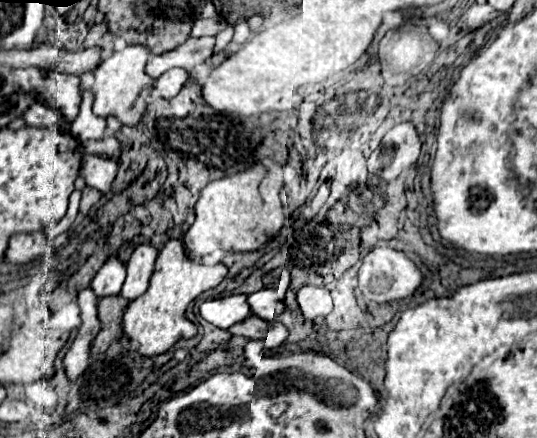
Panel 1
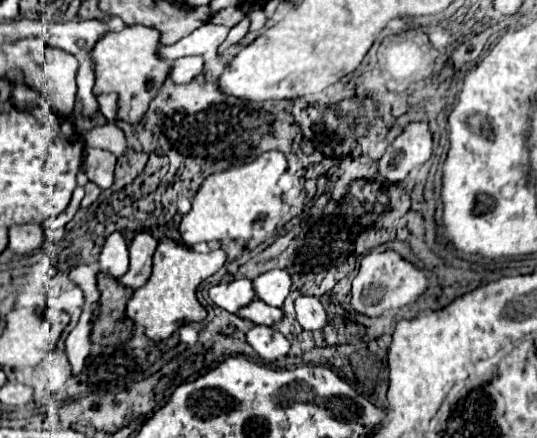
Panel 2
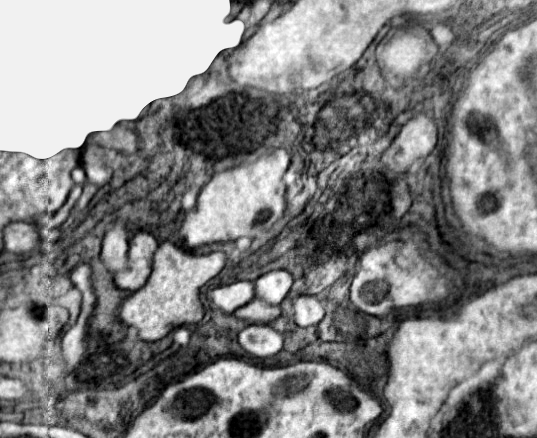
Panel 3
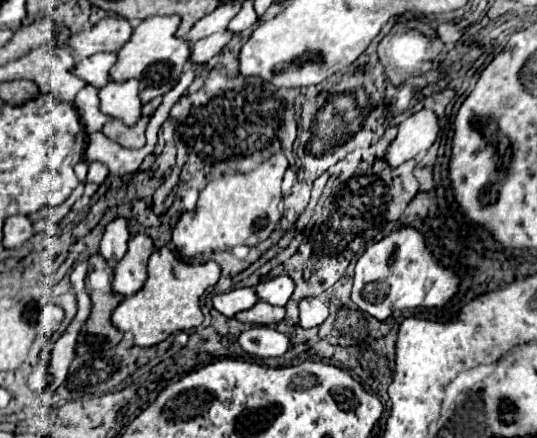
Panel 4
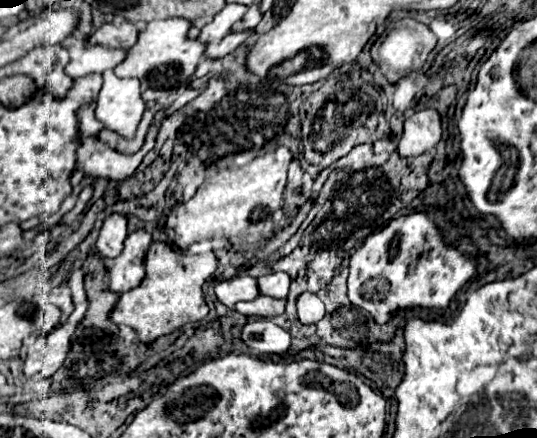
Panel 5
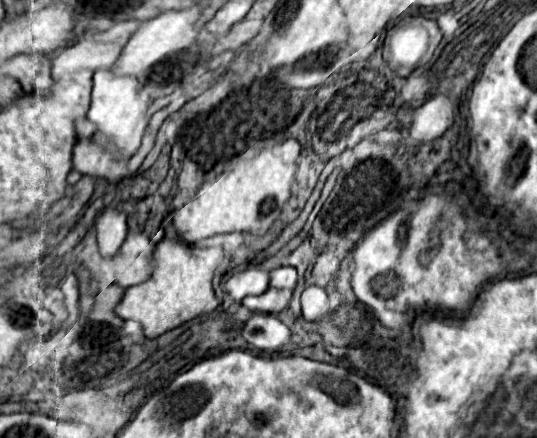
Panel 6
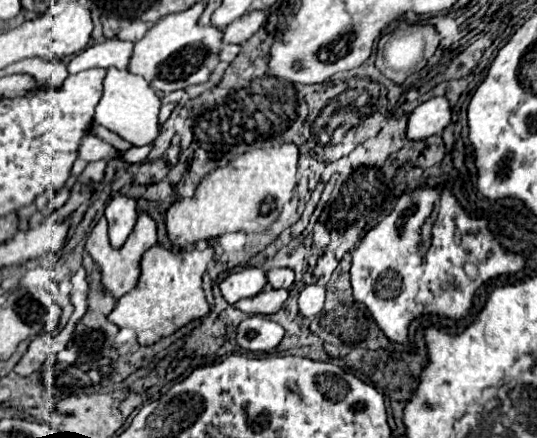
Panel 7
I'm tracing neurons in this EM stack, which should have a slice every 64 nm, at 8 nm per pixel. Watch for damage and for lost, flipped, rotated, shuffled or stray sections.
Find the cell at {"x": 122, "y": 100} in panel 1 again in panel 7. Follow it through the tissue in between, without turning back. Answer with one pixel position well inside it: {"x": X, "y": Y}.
{"x": 178, "y": 54}

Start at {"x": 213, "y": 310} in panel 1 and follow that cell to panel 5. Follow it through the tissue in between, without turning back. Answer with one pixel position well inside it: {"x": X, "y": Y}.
{"x": 245, "y": 288}

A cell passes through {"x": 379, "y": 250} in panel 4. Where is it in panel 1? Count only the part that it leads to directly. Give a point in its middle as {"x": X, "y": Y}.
{"x": 387, "y": 274}

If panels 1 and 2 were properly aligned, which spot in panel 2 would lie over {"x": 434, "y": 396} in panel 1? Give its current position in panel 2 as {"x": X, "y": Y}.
{"x": 431, "y": 403}

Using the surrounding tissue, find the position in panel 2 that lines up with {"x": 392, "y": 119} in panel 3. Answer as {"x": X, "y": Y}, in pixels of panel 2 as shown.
{"x": 394, "y": 121}

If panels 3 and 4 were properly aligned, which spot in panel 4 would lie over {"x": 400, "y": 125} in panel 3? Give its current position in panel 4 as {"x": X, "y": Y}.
{"x": 397, "y": 126}

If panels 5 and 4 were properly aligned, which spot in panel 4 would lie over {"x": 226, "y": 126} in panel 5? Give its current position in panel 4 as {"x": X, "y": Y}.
{"x": 228, "y": 125}

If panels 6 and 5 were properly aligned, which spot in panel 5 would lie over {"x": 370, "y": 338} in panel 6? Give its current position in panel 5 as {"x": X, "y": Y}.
{"x": 366, "y": 340}

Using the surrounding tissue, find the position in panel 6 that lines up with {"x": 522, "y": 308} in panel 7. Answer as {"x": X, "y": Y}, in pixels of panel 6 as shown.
{"x": 528, "y": 303}

